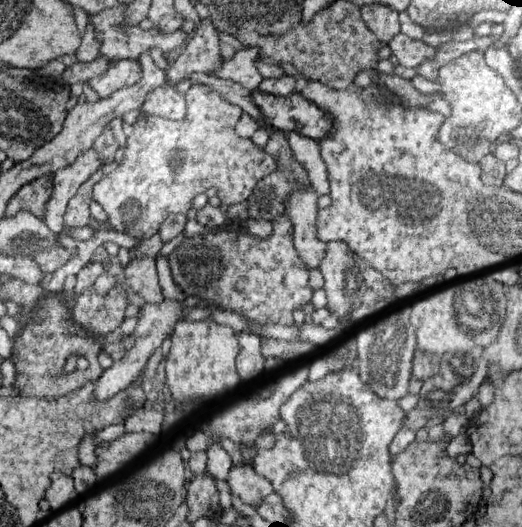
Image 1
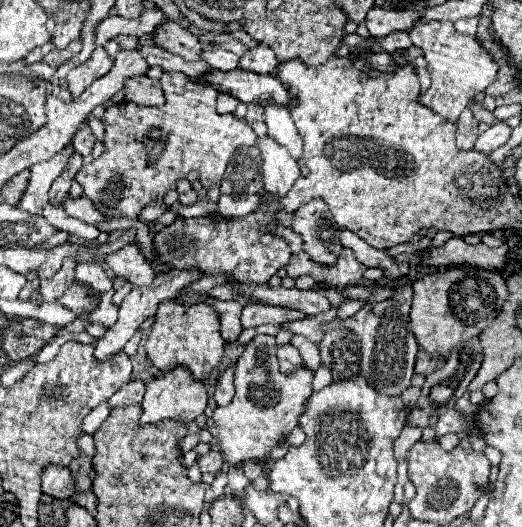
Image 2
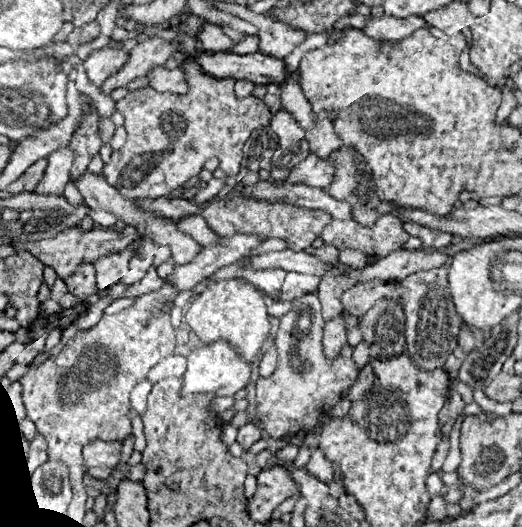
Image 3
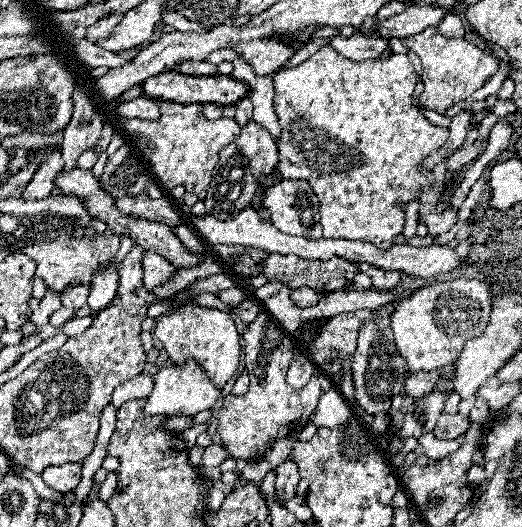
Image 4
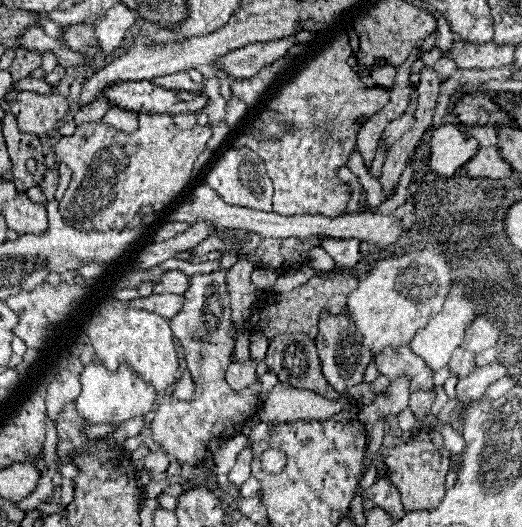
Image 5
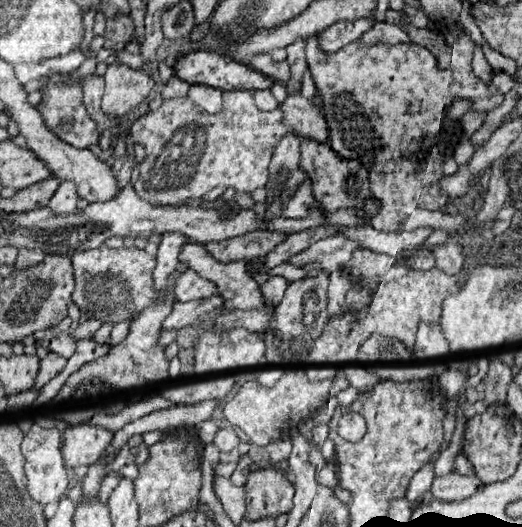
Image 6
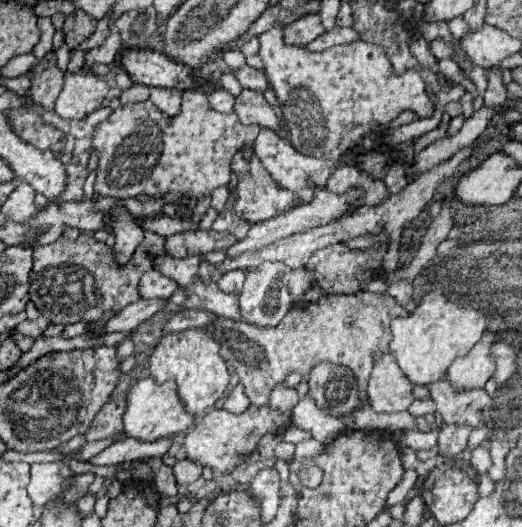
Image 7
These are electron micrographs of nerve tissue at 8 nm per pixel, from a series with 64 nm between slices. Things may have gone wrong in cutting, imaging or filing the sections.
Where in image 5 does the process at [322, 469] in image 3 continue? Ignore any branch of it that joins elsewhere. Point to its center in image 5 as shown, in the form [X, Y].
[242, 470]

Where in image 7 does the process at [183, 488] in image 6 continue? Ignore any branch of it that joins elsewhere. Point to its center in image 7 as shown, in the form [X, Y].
[130, 521]

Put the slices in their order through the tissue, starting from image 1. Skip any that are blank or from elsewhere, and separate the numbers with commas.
1, 2, 3, 4, 5, 6, 7

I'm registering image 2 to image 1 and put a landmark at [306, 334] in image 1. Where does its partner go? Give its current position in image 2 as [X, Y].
[288, 301]

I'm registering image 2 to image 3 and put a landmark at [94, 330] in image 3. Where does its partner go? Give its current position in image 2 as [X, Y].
[50, 357]

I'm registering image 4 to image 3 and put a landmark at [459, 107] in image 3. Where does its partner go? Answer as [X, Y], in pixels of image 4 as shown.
[407, 146]

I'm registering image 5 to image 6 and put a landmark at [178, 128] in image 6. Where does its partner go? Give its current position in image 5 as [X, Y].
[97, 151]

